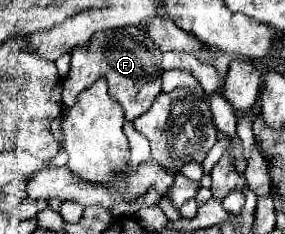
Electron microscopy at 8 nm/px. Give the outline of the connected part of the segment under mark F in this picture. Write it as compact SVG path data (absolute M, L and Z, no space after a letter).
M137 27L113 29L95 33L89 45L83 45L71 53L71 69L63 79L63 103L71 107L77 95L89 89L97 79L109 81L109 95L121 103L125 117L133 121L143 115L161 93L161 49Z

